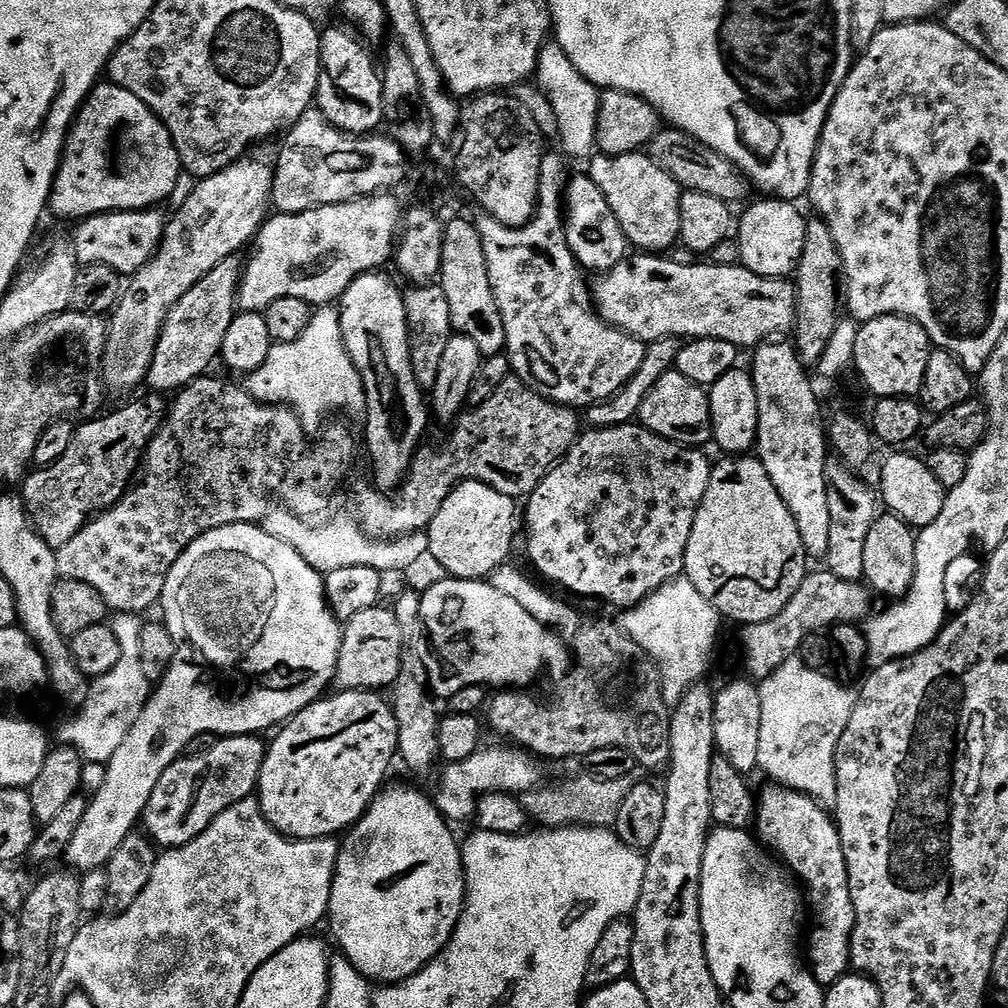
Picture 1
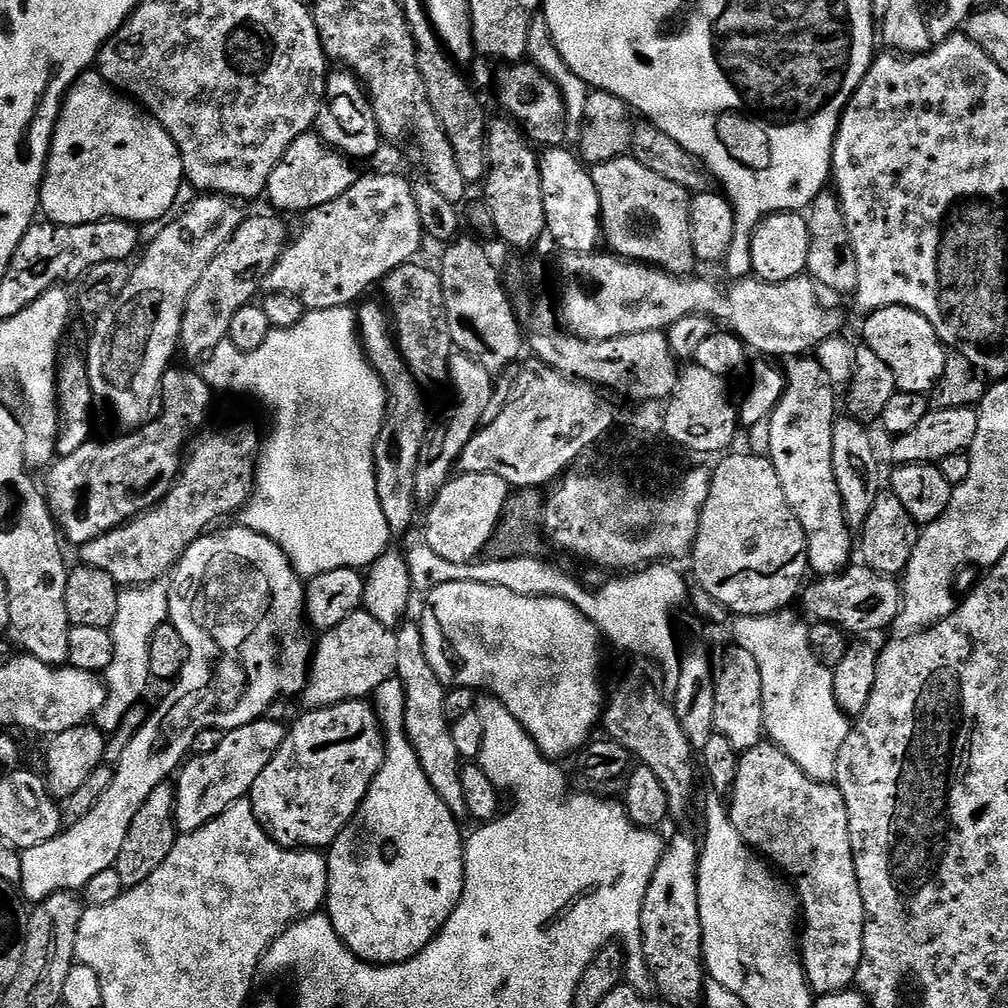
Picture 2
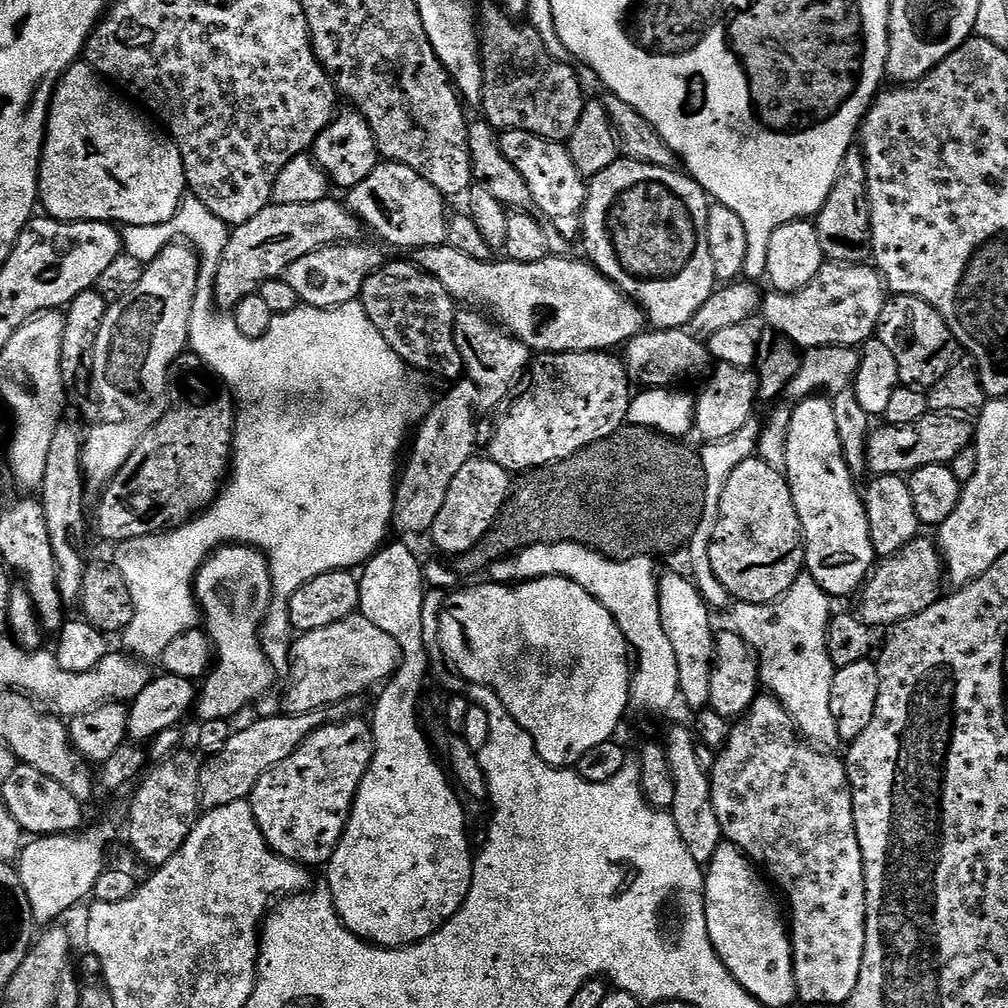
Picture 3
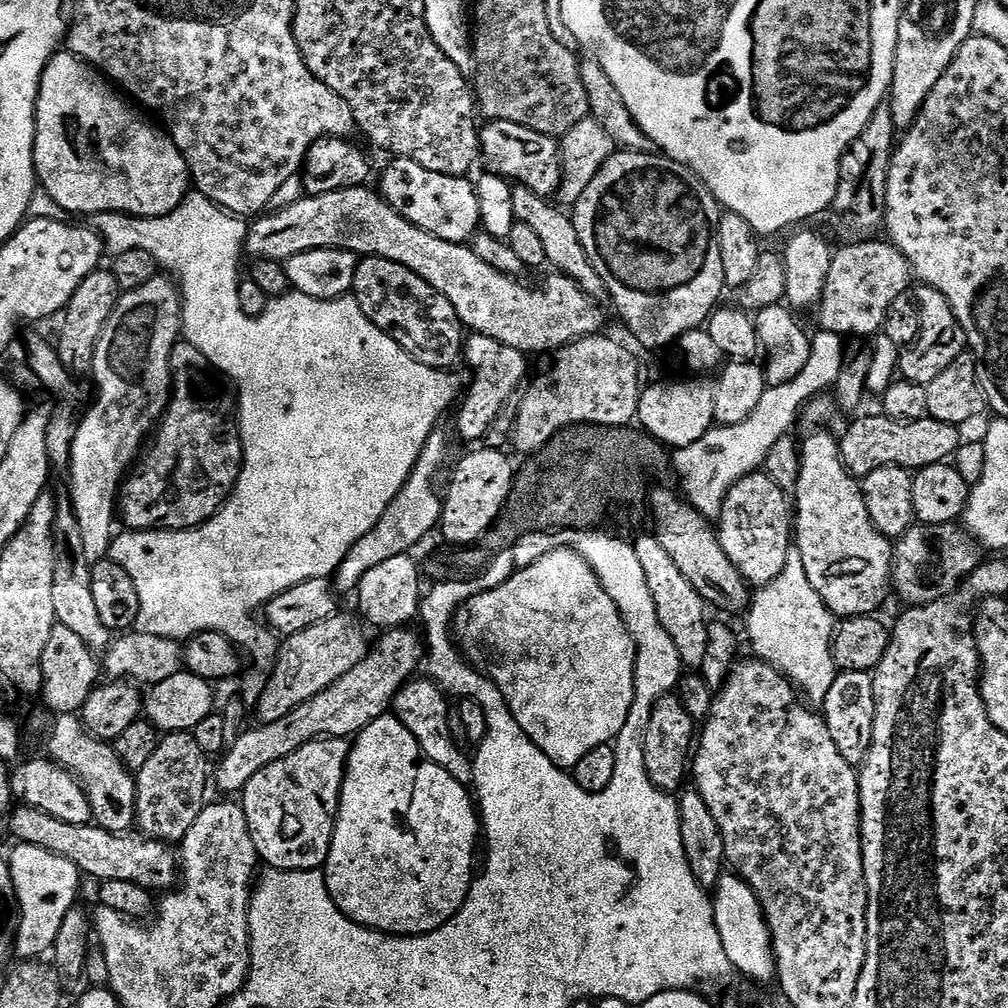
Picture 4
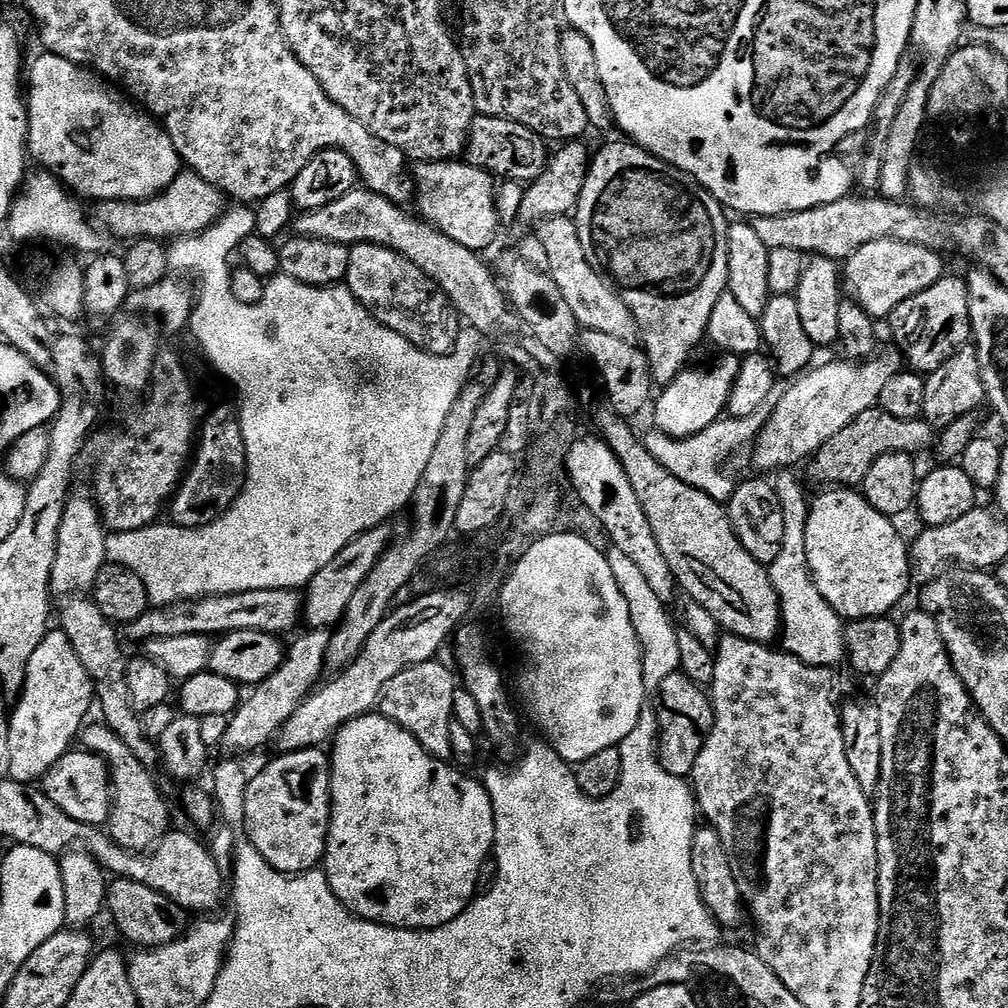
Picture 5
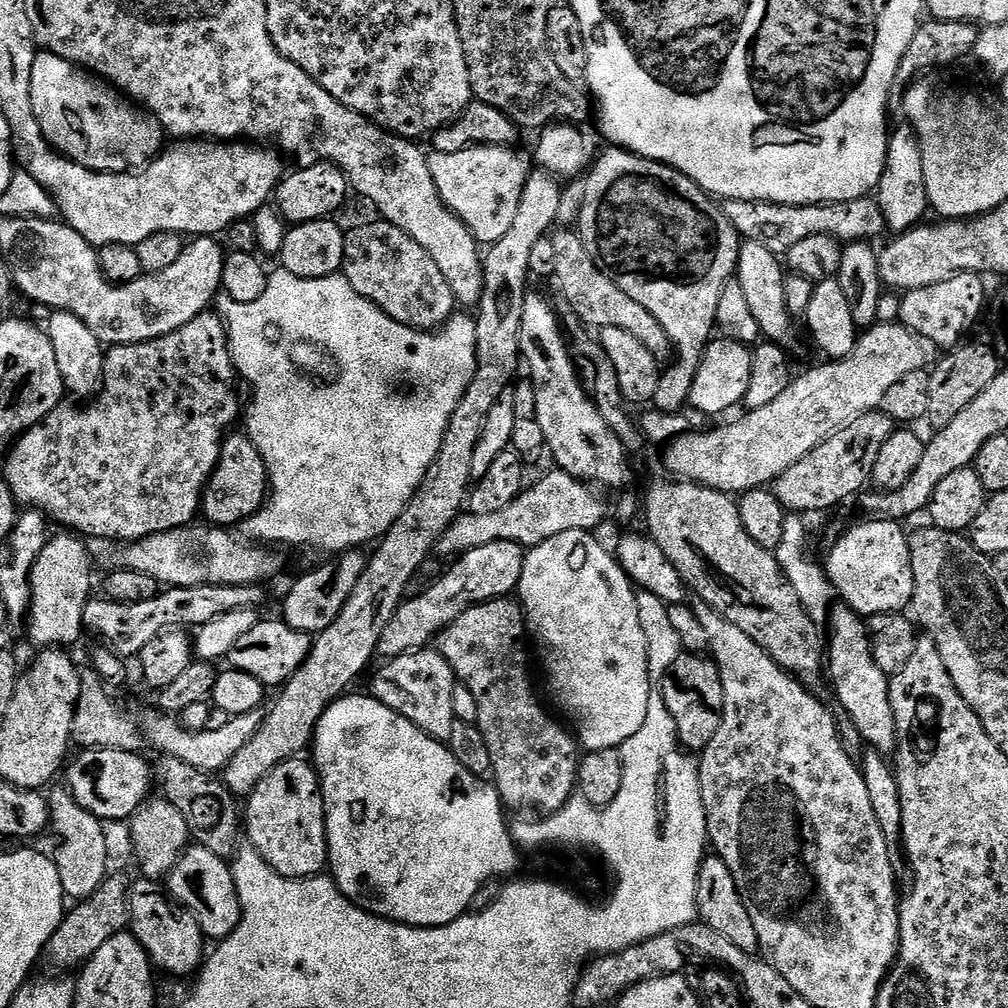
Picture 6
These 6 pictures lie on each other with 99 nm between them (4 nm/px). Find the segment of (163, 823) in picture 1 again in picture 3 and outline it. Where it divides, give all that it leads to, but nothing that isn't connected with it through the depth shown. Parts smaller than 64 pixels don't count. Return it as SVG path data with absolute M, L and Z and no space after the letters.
M353 698L343 704L329 704L316 712L307 712L297 716L268 716L265 720L256 720L244 729L233 731L230 742L226 742L226 750L207 757L200 769L200 803L205 809L230 806L230 802L248 800L254 786L278 762L290 758L298 746L314 730L324 727L325 724L339 724L341 720L356 718L361 715L365 701Z

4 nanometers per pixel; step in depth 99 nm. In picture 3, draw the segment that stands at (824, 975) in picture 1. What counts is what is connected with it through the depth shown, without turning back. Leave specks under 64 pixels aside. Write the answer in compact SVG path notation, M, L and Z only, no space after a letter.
M760 694L750 706L750 710L731 725L727 742L724 743L723 748L715 753L716 761L710 764L710 779L712 781L712 805L714 806L714 814L718 814L721 837L727 843L733 844L753 864L763 869L767 879L777 889L780 887L784 891L785 898L788 899L786 912L787 915L788 912L792 915L790 935L797 997L801 1001L805 1000L808 1004L840 1004L840 1006L844 1006L854 994L854 986L858 986L858 974L862 974L862 958L866 950L866 878L864 877L862 850L858 846L858 834L854 826L854 802L852 801L852 787L848 781L848 769L841 757L839 760L838 757L832 755L836 754L829 754L811 743L802 742L796 731L796 725L792 723L787 710L779 704L776 697L771 694Z

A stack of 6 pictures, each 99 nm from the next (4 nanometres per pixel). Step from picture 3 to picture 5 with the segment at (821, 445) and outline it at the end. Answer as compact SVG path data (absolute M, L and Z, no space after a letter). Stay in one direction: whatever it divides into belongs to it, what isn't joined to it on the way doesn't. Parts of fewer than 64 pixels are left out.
M839 486L829 487L820 497L811 501L806 522L806 558L812 571L812 580L822 598L845 621L865 620L871 616L888 616L891 608L908 592L908 579L913 579L913 566L909 559L909 541L900 537L893 517L882 514L870 506L859 491Z

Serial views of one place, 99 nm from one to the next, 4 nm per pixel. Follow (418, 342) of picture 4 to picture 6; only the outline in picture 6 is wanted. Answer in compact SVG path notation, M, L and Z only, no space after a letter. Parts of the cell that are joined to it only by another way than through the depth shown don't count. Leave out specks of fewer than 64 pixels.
M383 218L375 219L344 232L342 275L362 298L377 304L394 322L421 330L443 328L458 308L446 274L438 270L438 262L406 230L398 230L398 226Z

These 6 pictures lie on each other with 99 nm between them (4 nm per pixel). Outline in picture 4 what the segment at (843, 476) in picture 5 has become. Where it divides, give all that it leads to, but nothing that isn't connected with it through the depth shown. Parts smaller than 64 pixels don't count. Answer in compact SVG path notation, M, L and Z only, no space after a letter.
M883 414L859 416L845 430L844 436L839 437L844 467L857 478L863 478L882 466L919 470L943 464L955 457L962 443L961 429L954 424L943 424L931 418L918 422L898 422Z

